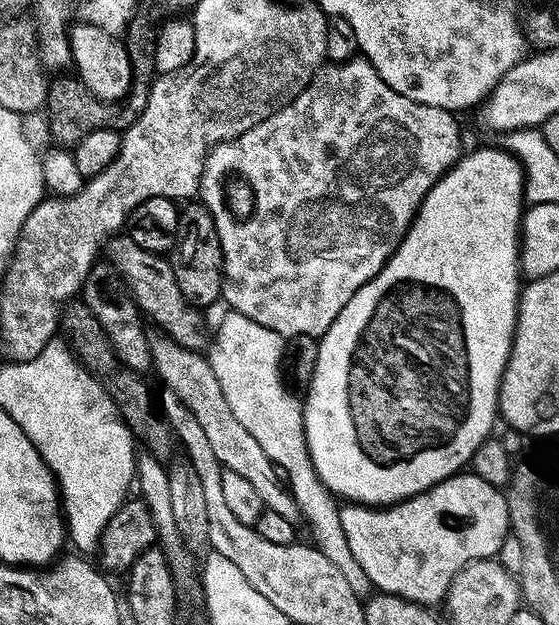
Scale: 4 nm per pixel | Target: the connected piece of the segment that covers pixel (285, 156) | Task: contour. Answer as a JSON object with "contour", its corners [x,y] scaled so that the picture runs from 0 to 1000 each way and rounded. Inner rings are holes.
{"contour":[[[631,91],[617,101],[585,99],[571,107],[547,141],[521,165],[508,168],[508,174],[487,181],[479,194],[465,194],[465,200],[444,206],[444,213],[429,219],[386,230],[372,245],[365,264],[358,322],[379,341],[386,373],[394,379],[401,435],[397,478],[406,485],[403,490],[413,498],[436,501],[436,507],[487,526],[506,539],[581,536],[594,514],[608,507],[608,494],[615,494],[615,488],[630,482],[637,462],[644,462],[660,446],[673,443],[673,437],[680,437],[683,426],[698,416],[699,405],[710,402],[712,387],[726,378],[726,368],[741,355],[741,344],[748,330],[755,326],[755,317],[769,306],[769,298],[803,267],[812,266],[828,246],[826,222],[819,218],[819,200],[812,190],[814,186],[803,178],[767,171],[751,162],[737,162],[737,155],[723,155],[723,149],[708,149],[708,142],[701,142],[683,128],[653,91]],[[413,283],[438,286],[454,310],[454,338],[435,350],[419,346],[404,330],[401,294]]]}

